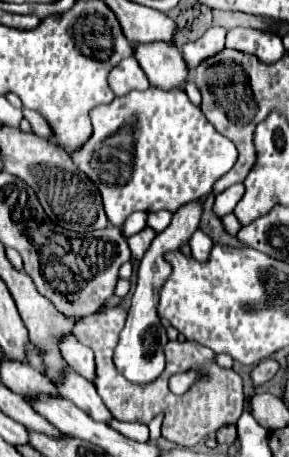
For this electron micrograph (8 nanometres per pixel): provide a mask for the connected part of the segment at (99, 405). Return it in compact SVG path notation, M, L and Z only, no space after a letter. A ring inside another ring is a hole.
M68 368L62 384L56 384L56 386L58 386L58 394L72 400L90 418L104 422L104 424L108 424L112 420L112 412L106 408L106 404L98 396L96 388L92 384L86 384L86 380L82 380L82 376L76 376L76 372L72 368Z

